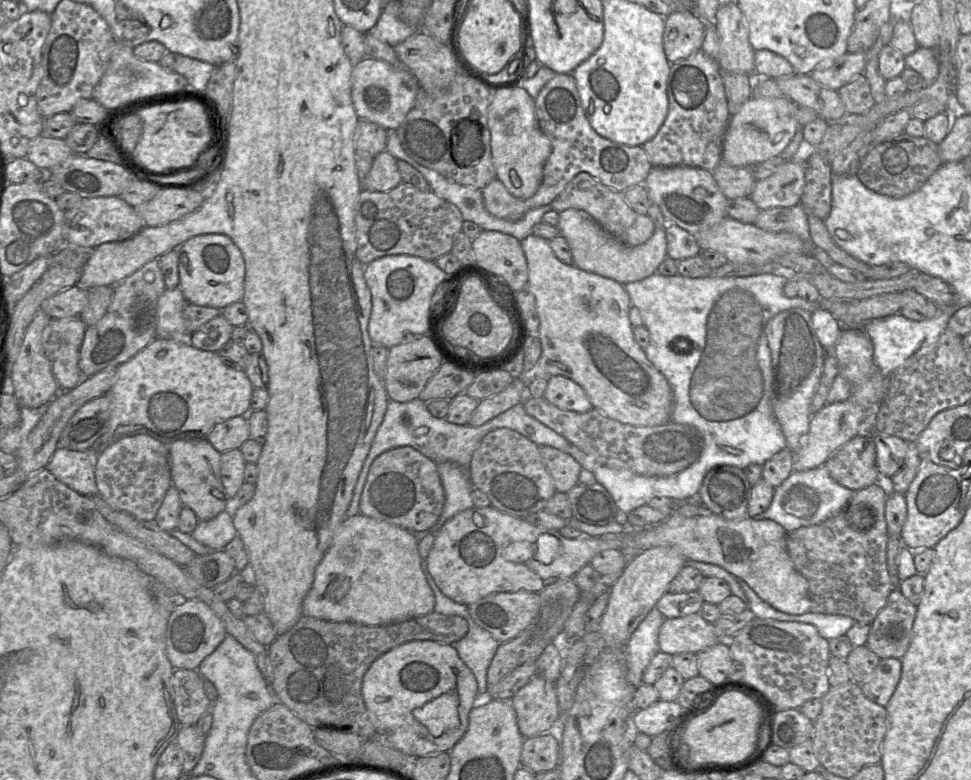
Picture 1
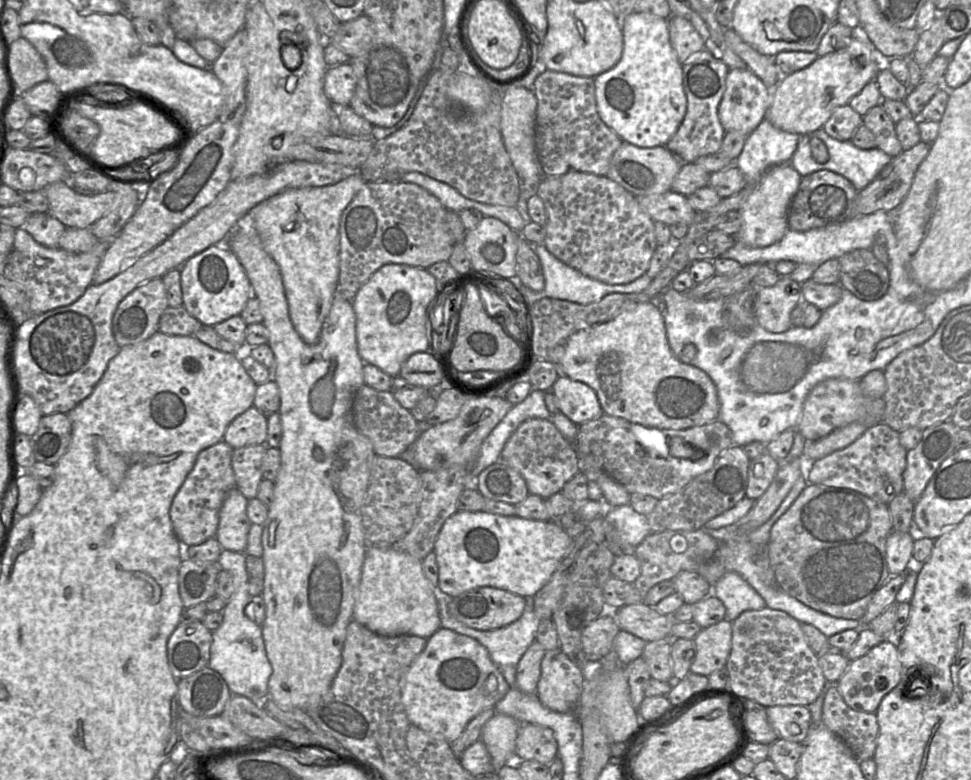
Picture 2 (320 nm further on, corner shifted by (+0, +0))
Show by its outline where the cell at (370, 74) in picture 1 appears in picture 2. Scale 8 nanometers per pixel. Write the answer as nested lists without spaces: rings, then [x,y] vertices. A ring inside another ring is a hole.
[[[350,63],[329,67],[324,78],[324,93],[334,106],[348,106],[356,88],[356,75]]]

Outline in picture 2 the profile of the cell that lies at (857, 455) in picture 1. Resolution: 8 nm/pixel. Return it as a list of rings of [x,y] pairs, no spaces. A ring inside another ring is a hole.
[[[878,423],[868,428],[852,444],[811,463],[808,469],[808,483],[851,489],[888,505],[904,489],[903,473],[908,450],[901,445],[899,434],[900,432],[893,430],[885,423]]]

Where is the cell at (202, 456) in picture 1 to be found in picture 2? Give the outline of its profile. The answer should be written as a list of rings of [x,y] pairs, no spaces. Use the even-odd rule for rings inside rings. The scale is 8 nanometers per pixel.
[[[236,487],[230,490],[219,511],[215,538],[226,550],[244,553],[252,525],[246,512],[248,499]]]

